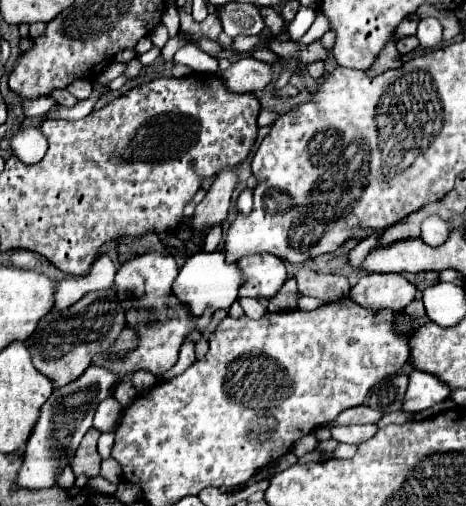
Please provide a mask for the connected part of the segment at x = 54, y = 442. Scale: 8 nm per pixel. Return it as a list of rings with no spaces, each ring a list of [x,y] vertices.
[[[89,366],[85,370],[85,374],[79,376],[75,382],[53,390],[49,400],[43,404],[37,424],[27,440],[25,462],[23,462],[23,468],[19,470],[19,478],[17,478],[19,486],[45,488],[55,482],[57,468],[59,466],[65,468],[71,462],[73,452],[79,446],[83,434],[91,428],[97,404],[113,394],[117,382],[119,382],[119,376],[115,376],[113,372],[109,372],[101,366]]]

